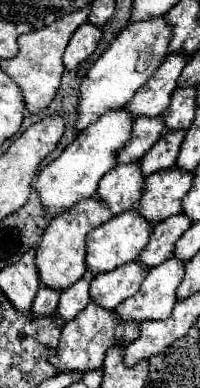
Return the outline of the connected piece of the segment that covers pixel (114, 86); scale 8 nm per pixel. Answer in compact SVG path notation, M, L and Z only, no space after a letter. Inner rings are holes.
M151 17L145 21L127 23L117 39L109 45L109 49L93 63L89 73L85 75L79 89L79 119L77 131L83 131L87 125L97 121L105 111L123 107L131 101L131 97L153 77L153 73L161 67L165 57L169 55L167 47L171 41L171 25L163 17Z

